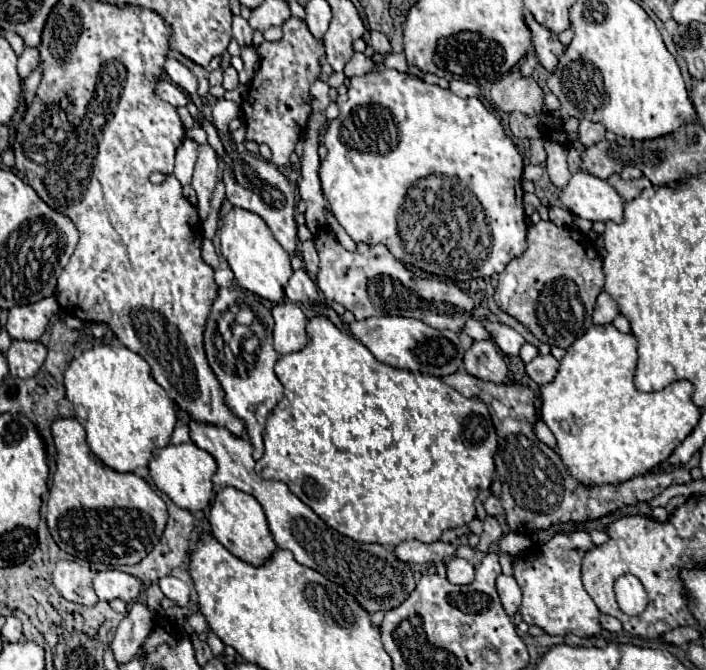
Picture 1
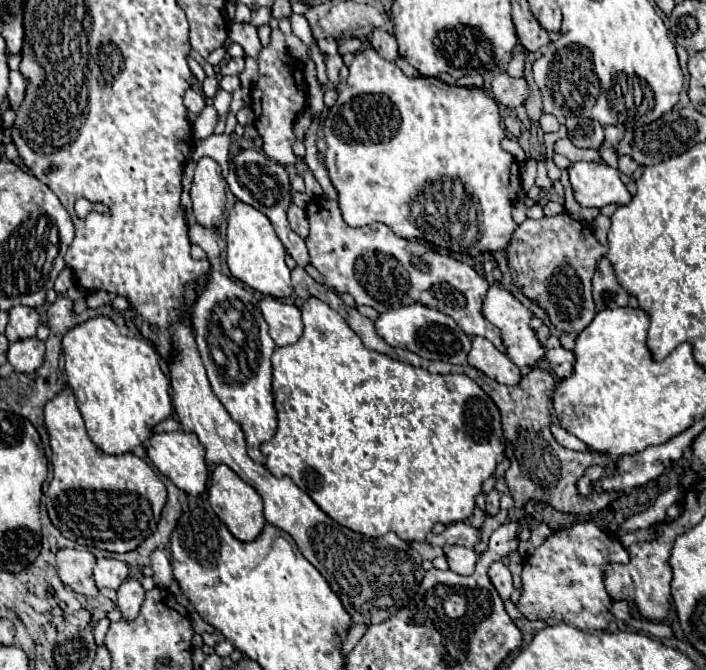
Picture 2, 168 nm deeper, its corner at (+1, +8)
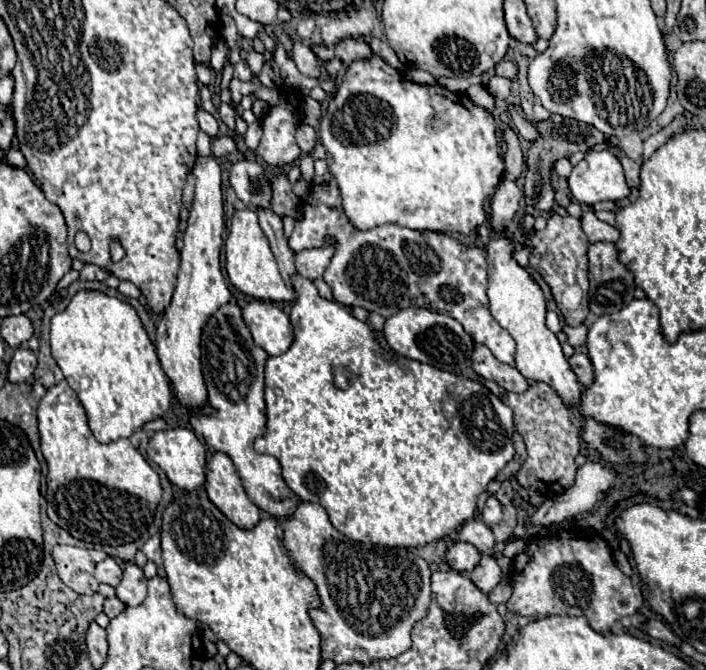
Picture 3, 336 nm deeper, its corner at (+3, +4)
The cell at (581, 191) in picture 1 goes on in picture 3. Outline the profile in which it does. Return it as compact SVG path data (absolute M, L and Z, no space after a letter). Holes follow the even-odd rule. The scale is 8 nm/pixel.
M589 150L573 168L569 176L569 190L577 202L587 206L603 200L621 200L631 192L619 156L609 150Z

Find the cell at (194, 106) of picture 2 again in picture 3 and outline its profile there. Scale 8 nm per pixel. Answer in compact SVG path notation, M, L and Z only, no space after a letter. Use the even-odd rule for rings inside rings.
M199 110L199 112L197 112L197 120L199 120L201 130L203 130L205 134L209 134L209 136L211 136L211 140L215 140L215 138L217 138L217 134L219 134L219 124L217 124L215 116L211 116L211 114L207 114L207 112Z

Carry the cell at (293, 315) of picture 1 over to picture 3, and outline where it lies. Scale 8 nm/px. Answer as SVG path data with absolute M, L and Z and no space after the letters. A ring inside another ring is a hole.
M251 300L241 308L241 312L259 348L263 348L269 356L287 352L293 342L293 326L289 322L289 316L281 308L277 308L273 302Z

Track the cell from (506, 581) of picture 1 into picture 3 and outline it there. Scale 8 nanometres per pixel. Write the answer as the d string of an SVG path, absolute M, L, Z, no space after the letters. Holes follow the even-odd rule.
M481 556L481 562L479 562L479 566L469 574L469 578L471 578L471 582L481 590L481 592L491 592L497 584L499 584L499 580L501 580L501 570L499 570L499 566L497 566L497 560L495 558L491 558L491 556Z

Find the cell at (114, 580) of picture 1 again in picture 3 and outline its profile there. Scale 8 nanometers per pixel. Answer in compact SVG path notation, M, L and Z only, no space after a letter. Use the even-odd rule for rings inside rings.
M107 558L107 560L99 562L97 568L95 568L95 578L99 582L105 582L105 584L113 586L113 588L121 582L121 576L123 576L123 570L113 558Z

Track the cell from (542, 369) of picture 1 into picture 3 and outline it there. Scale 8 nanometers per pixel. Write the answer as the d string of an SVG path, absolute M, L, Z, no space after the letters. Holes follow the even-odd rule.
M577 352L575 356L569 358L569 364L571 364L573 372L577 374L577 378L579 378L579 382L581 382L583 386L587 386L587 384L591 384L591 380L595 380L593 368L591 368L591 360L589 360L587 354L579 354L579 352Z

